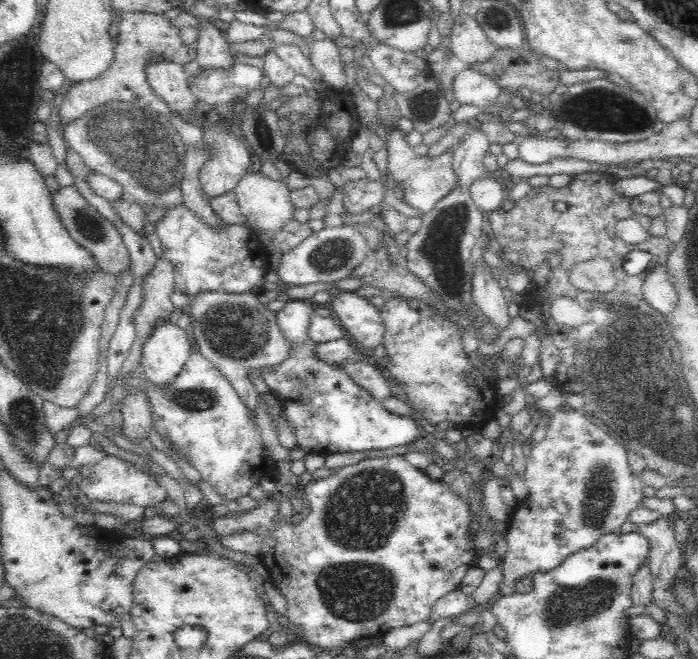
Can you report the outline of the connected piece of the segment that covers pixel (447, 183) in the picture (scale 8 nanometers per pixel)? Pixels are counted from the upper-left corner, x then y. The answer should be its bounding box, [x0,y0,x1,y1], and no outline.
[387,129,462,214]

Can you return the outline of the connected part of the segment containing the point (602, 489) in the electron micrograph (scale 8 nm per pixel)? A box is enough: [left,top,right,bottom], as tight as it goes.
[496,408,644,598]

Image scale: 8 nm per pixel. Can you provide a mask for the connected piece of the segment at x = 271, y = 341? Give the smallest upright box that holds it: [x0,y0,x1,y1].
[183,290,302,407]

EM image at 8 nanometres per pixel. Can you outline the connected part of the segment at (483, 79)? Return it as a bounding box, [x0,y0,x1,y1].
[452,67,502,108]

